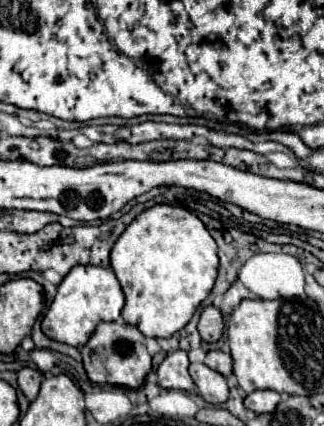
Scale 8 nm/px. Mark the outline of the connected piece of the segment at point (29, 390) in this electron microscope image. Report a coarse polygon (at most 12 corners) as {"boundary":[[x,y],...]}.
{"boundary":[[22,368],[18,386],[30,402],[42,384],[40,370]]}

